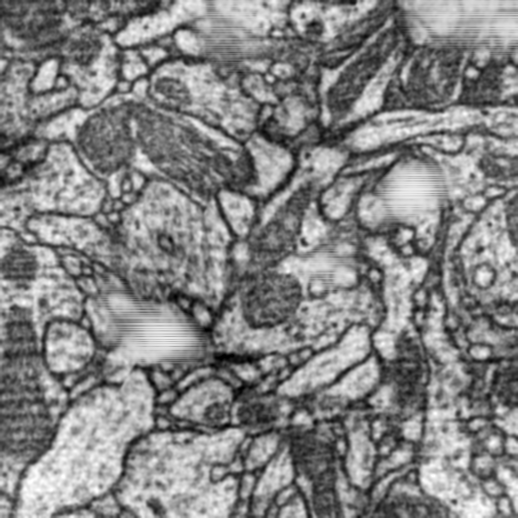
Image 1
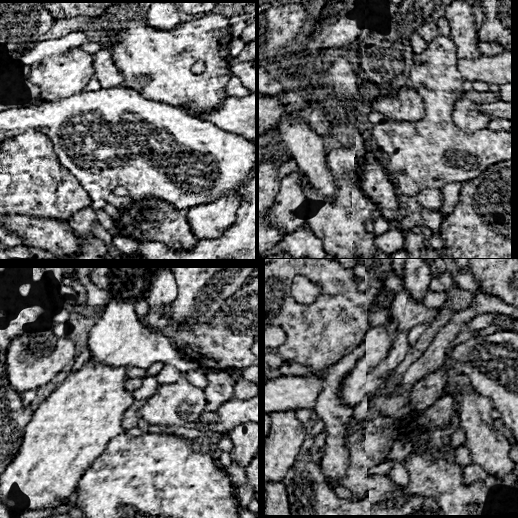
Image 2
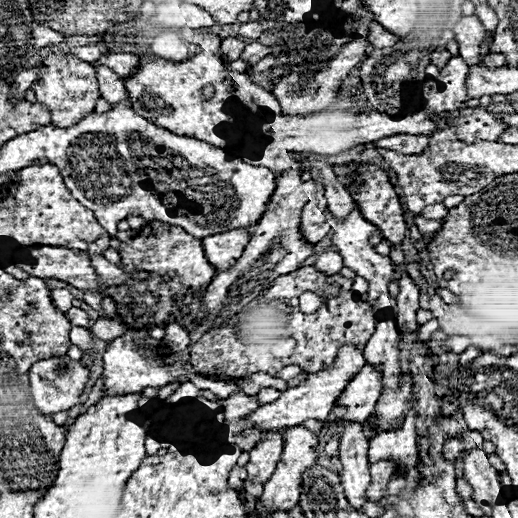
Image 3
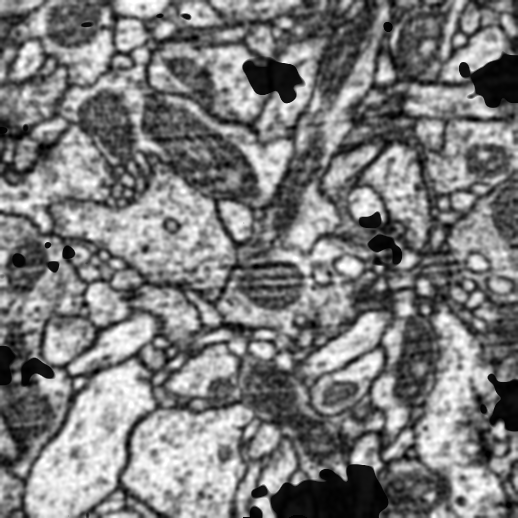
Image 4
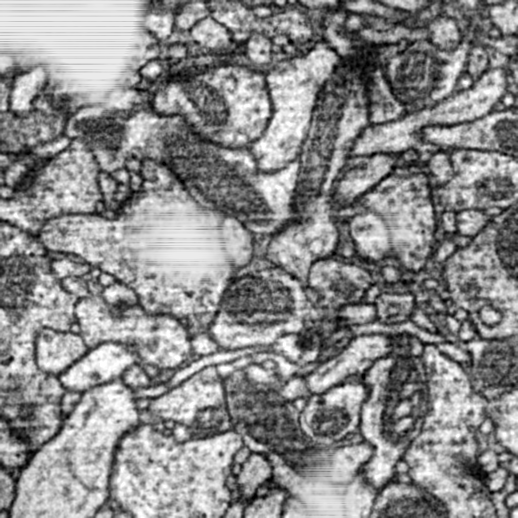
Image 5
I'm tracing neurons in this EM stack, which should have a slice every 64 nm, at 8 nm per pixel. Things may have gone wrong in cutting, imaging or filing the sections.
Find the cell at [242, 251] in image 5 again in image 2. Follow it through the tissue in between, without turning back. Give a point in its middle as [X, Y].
[210, 221]

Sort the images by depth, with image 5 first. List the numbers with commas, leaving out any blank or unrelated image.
5, 4, 1, 3, 2

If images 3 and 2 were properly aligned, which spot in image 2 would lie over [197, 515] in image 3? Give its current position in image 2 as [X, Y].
[178, 494]

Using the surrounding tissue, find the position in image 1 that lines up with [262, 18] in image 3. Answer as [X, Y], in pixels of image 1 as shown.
[299, 39]

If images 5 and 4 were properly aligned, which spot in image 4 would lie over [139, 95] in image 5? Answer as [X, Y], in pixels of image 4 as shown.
[132, 78]

